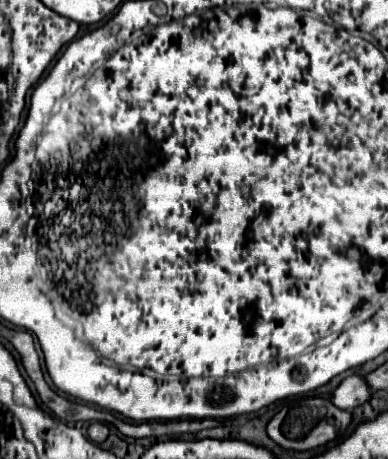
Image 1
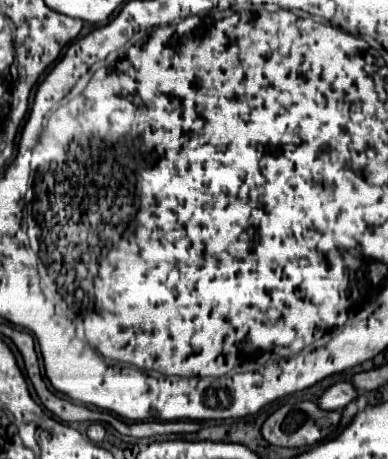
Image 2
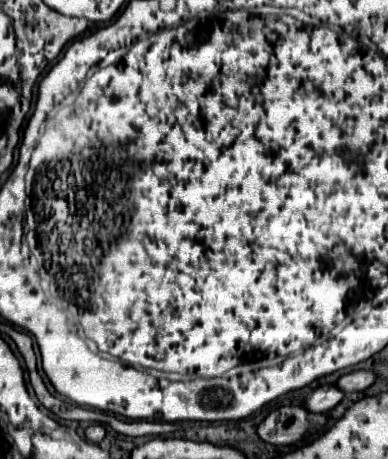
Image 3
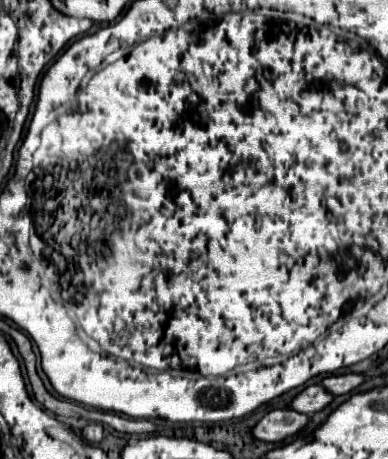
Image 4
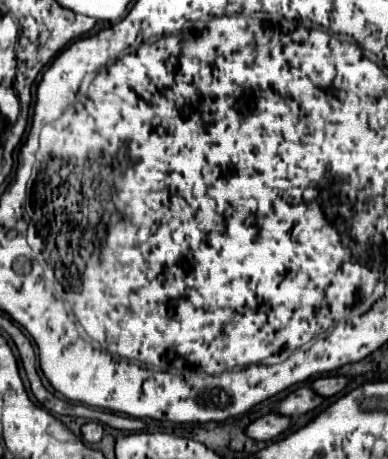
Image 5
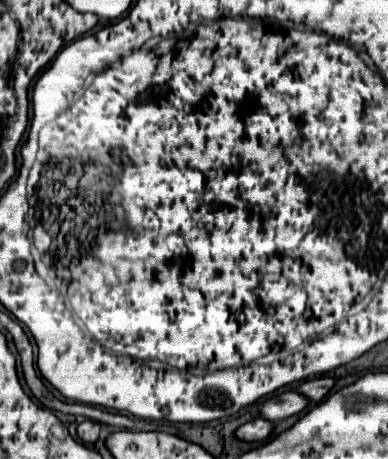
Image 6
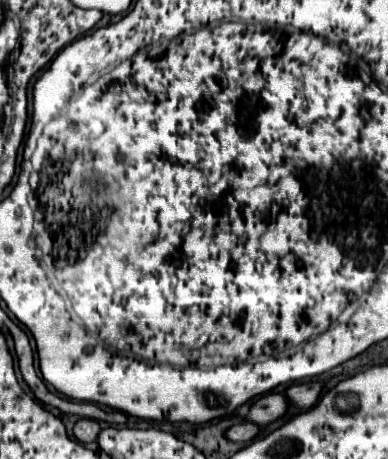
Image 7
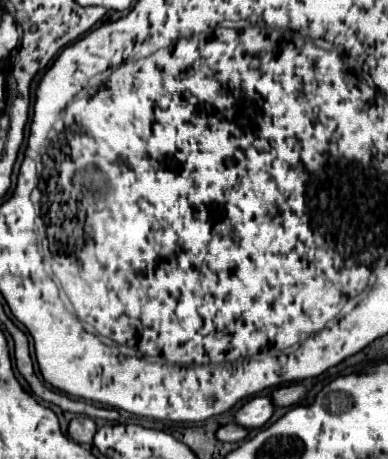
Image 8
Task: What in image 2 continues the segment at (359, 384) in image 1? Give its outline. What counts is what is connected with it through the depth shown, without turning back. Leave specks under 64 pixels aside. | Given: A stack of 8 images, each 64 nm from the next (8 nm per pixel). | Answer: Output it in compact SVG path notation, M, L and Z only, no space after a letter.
M342 380L342 382L336 382L332 388L328 388L318 402L324 410L342 410L356 398L358 398L358 392L354 384L348 380Z

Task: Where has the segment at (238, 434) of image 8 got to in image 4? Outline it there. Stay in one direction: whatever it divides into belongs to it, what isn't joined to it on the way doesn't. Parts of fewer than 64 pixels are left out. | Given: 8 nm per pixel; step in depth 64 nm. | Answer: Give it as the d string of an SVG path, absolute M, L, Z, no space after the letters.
M284 408L284 410L272 410L268 412L256 426L254 436L264 442L282 442L286 438L294 438L304 426L308 424L308 416Z

